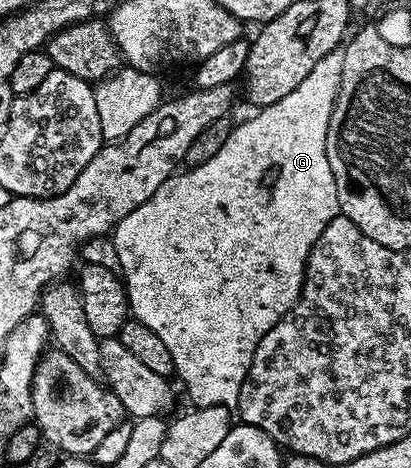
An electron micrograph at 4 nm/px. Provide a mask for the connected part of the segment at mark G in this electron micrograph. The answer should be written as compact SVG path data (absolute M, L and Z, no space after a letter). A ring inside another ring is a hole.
M336 50L325 54L325 58L321 58L321 62L317 62L317 66L313 66L313 70L309 70L305 82L301 82L301 86L297 86L297 90L285 94L285 98L281 98L281 102L273 102L273 106L258 109L254 113L256 116L249 117L244 124L236 123L232 127L229 138L225 138L225 149L233 150L235 148L235 169L231 172L231 197L228 200L226 194L223 193L222 186L215 184L215 176L219 176L223 172L223 159L225 158L223 152L218 152L213 154L213 158L209 158L209 162L188 167L183 170L187 172L180 171L171 179L166 180L157 190L157 194L153 194L153 198L149 198L149 202L137 206L137 210L133 210L133 214L121 218L121 222L113 229L117 258L121 258L121 279L127 285L127 305L131 307L131 316L145 326L149 326L149 330L153 330L153 334L157 334L157 338L161 338L161 342L165 342L169 354L173 354L175 376L183 383L188 398L192 400L190 403L196 408L225 406L232 410L238 409L241 386L249 374L251 359L261 342L261 338L265 338L265 334L269 334L269 330L273 330L273 326L299 299L299 294L303 290L303 271L307 269L307 259L311 253L311 247L315 245L321 230L325 230L327 223L334 216L340 215L339 203L337 202L337 182L333 178L333 170L329 166L329 158L327 157L327 131L329 130L331 111L341 86L342 65L342 51ZM135 284L183 284L183 288L138 288Z

